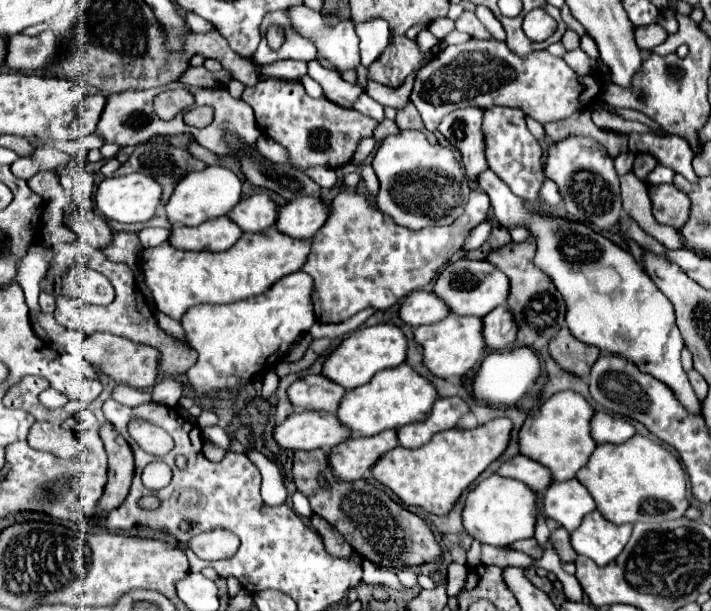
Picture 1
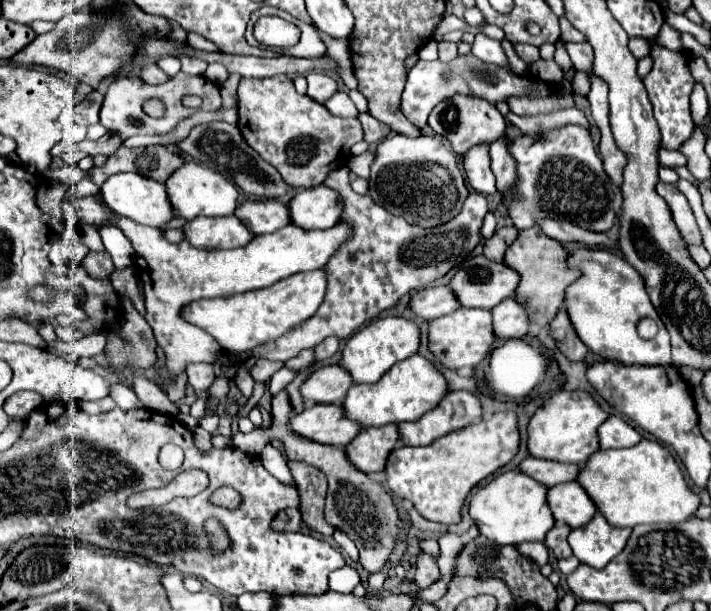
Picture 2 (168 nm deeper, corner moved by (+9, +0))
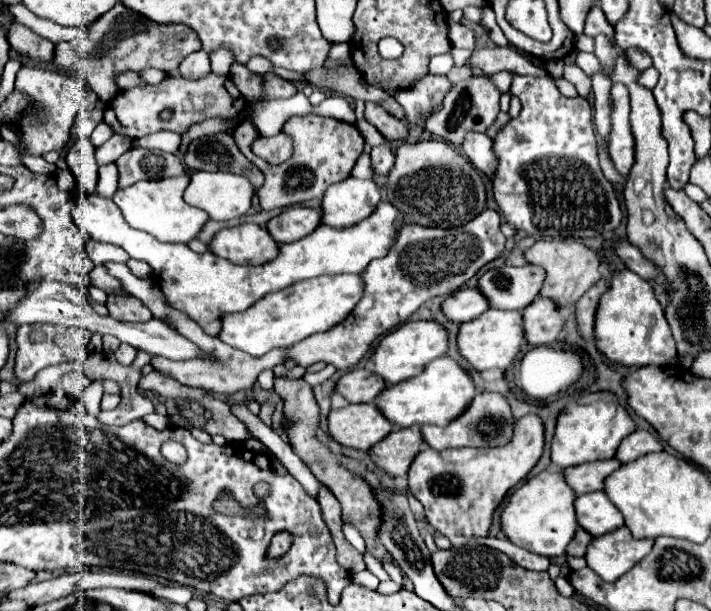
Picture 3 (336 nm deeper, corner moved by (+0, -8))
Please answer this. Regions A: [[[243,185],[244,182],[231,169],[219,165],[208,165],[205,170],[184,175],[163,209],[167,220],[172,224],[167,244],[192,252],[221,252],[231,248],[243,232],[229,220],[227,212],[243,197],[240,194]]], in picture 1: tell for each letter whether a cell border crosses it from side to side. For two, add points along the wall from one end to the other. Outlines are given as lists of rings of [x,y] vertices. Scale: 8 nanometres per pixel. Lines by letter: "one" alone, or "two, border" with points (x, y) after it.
A: two, border (226, 215), (214, 217), (192, 226), (172, 225)

